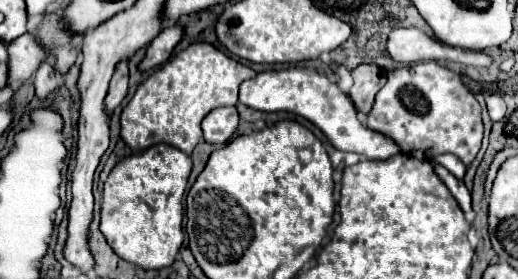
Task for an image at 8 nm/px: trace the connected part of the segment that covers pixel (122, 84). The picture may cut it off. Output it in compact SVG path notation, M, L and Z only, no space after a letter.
M120 60L116 64L116 72L110 82L108 96L106 96L106 110L112 112L124 100L126 90L128 90L128 60Z

